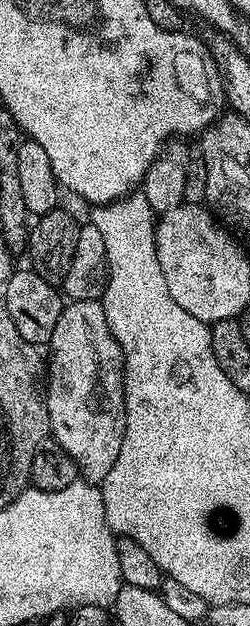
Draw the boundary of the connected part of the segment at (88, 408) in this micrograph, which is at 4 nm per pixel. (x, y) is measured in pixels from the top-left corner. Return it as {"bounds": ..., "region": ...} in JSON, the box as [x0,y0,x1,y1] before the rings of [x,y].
{"bounds":[46,300,126,485],"region":[[[71,300],[63,307],[48,345],[46,401],[53,443],[76,462],[83,481],[101,485],[108,470],[116,466],[126,411],[122,351],[99,301]]]}

